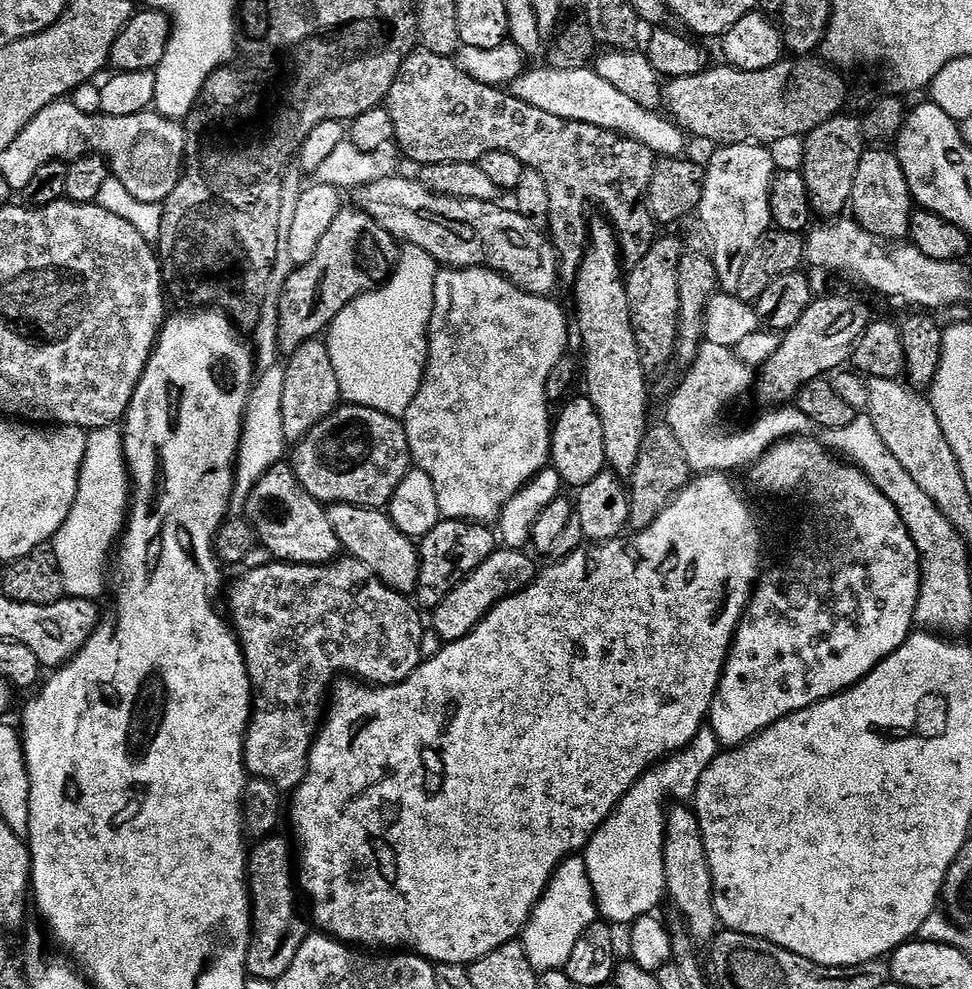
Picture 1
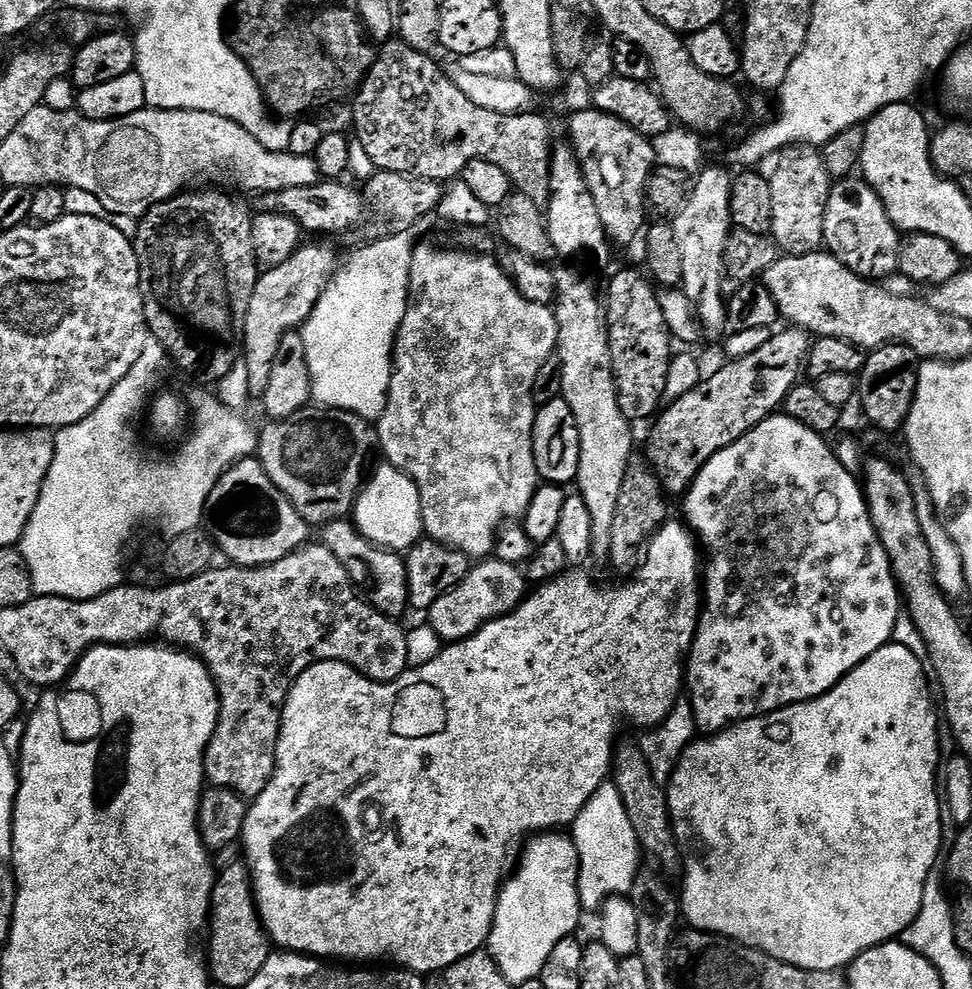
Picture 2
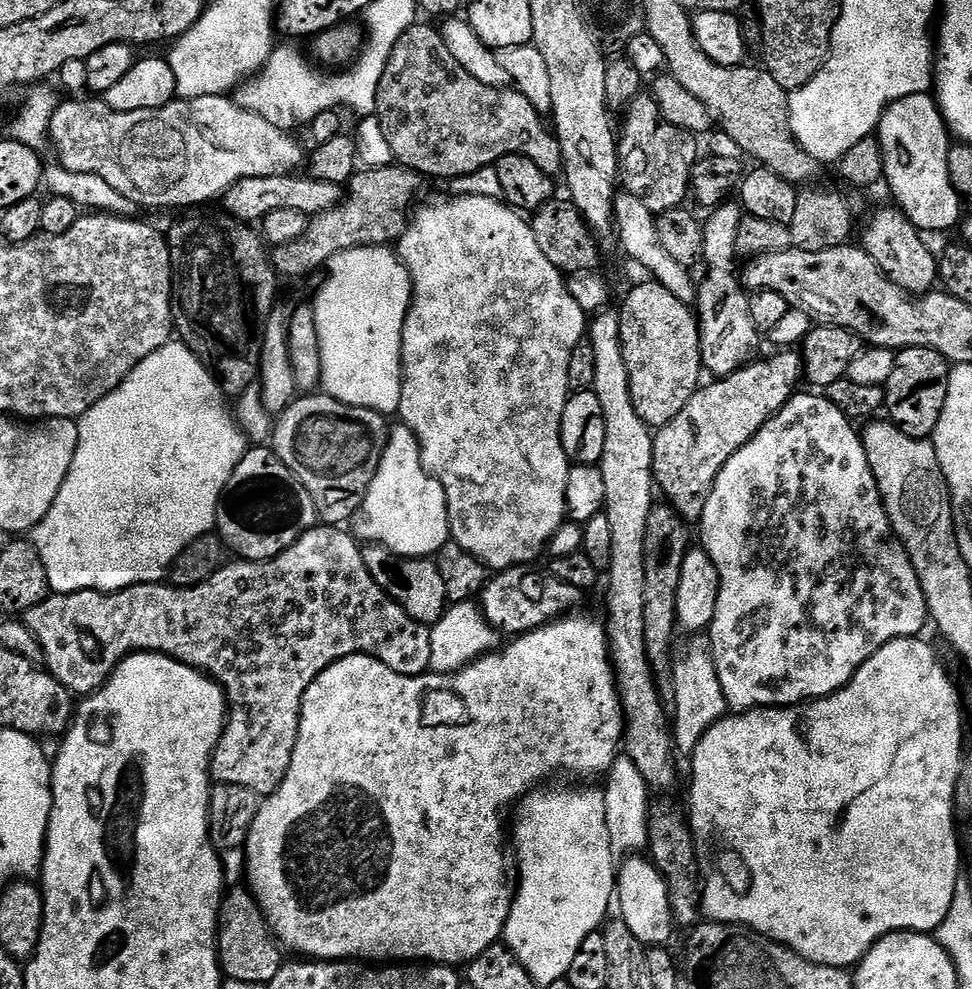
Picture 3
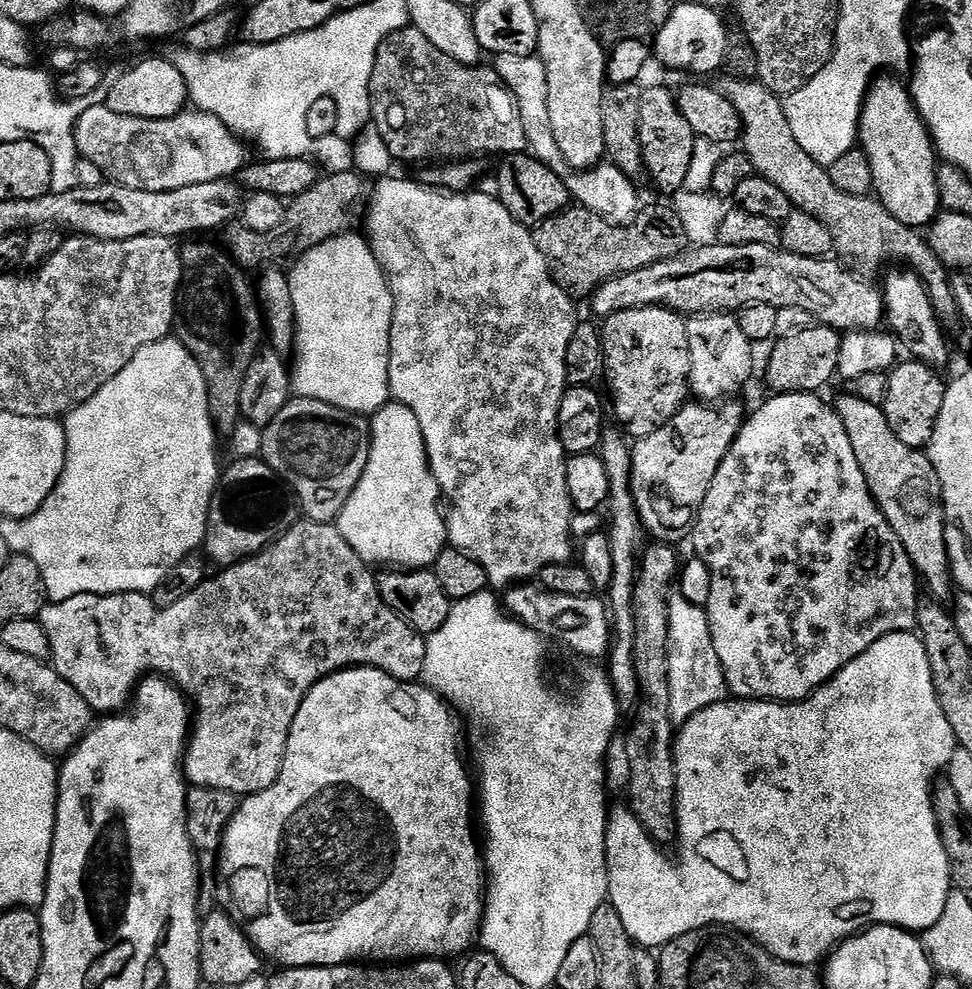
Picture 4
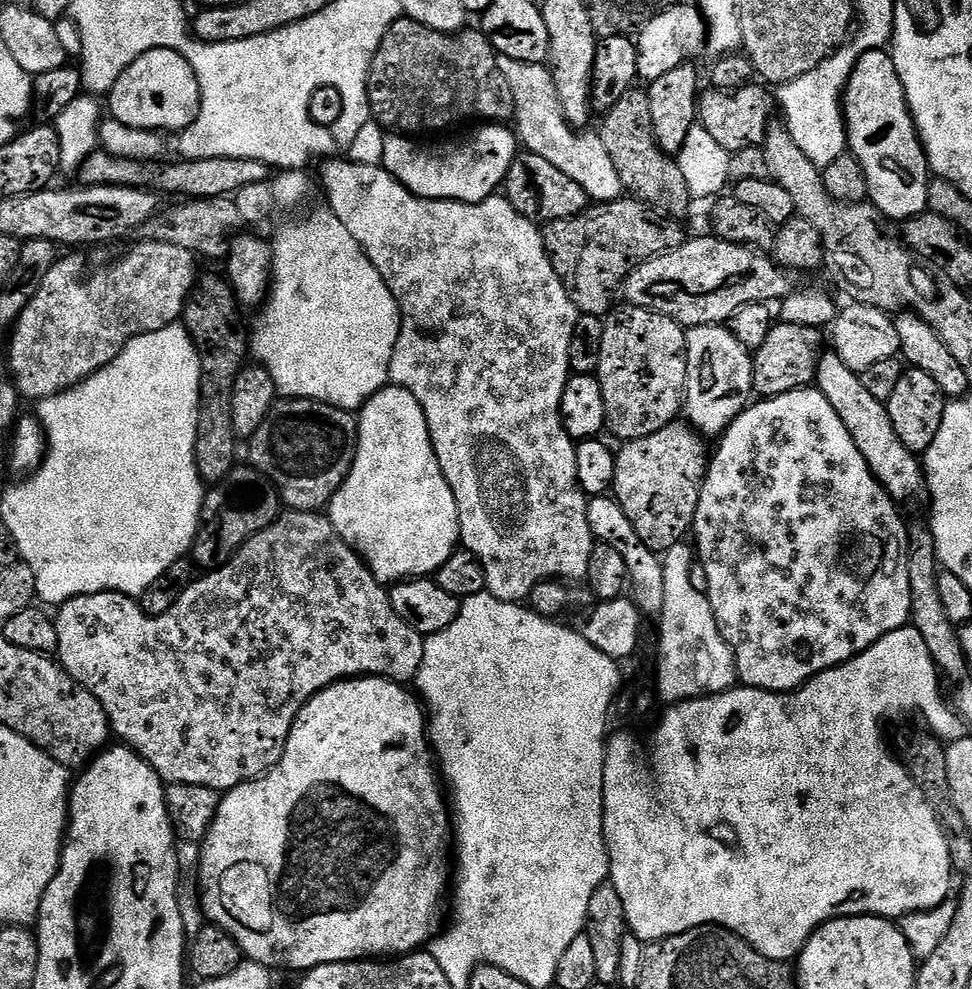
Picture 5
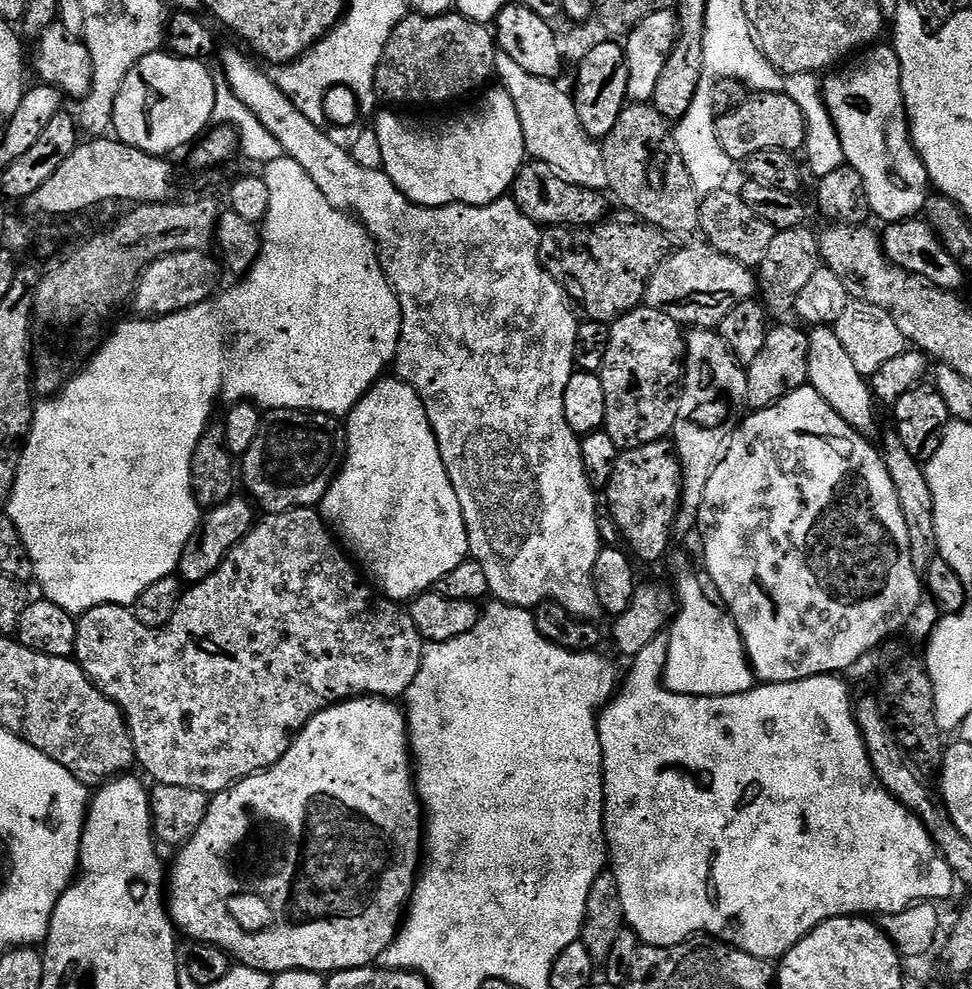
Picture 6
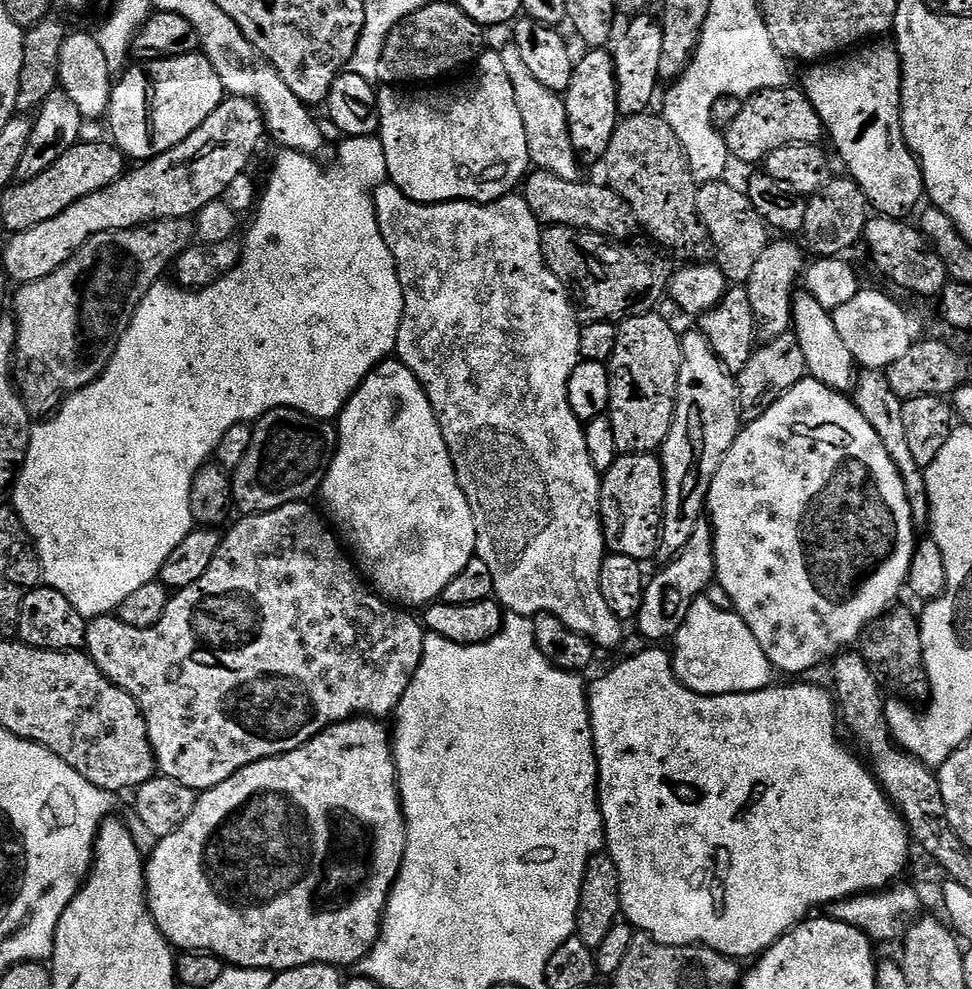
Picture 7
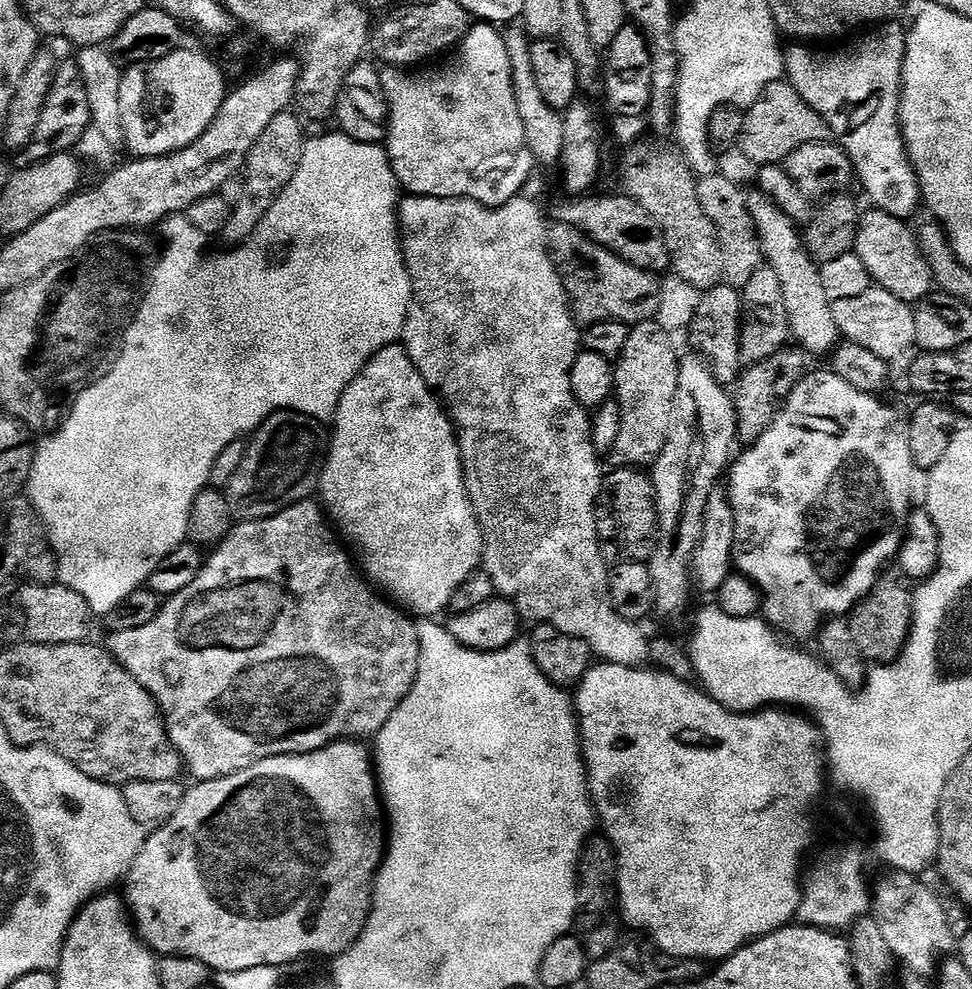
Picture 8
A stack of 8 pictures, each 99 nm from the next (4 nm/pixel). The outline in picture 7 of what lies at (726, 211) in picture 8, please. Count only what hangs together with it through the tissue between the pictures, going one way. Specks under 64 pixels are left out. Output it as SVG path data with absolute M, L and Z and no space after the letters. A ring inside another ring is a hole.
M723 179L699 185L698 214L713 240L715 266L720 268L729 285L744 286L758 263L758 257L766 251L766 246L770 243L770 229L762 214L754 210L747 191L728 183L727 179Z

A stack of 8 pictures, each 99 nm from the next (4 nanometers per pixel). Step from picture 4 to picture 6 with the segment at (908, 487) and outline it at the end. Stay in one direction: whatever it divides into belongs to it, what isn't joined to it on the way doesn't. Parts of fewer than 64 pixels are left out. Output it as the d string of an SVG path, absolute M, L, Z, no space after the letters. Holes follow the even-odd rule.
M816 326L808 332L810 342L810 370L808 371L808 384L817 392L825 402L843 420L863 436L871 437L876 428L876 408L878 401L872 395L869 381L854 367L850 354L838 339L835 327Z

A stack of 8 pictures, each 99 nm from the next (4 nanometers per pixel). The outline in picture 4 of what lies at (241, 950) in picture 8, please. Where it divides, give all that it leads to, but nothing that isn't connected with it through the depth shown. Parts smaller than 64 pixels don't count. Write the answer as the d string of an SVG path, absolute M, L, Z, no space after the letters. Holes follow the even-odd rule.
M343 668L340 672L322 678L308 691L298 714L294 718L294 726L290 730L290 738L284 755L284 765L280 777L266 790L256 792L252 796L239 801L234 818L226 830L224 840L220 844L218 859L220 859L220 873L216 876L216 900L221 909L227 912L231 920L243 928L245 934L256 947L261 957L273 960L288 970L297 968L333 968L336 964L349 962L415 962L429 958L449 958L448 956L463 957L477 943L480 935L480 925L484 923L484 897L486 895L486 869L482 859L482 848L472 837L472 820L474 824L474 780L468 777L468 768L464 765L464 756L460 753L460 728L456 725L457 713L446 703L443 696L420 682L405 682L396 680L377 668ZM284 848L284 884L280 884L280 851ZM272 908L272 916L264 916ZM469 947L469 948L468 948ZM468 948L468 949L467 949ZM465 951L465 952L464 952ZM464 952L464 953L463 953Z

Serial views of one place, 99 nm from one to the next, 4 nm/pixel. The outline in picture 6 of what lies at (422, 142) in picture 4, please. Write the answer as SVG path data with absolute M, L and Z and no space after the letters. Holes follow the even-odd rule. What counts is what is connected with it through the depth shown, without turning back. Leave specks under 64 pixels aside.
M451 10L442 16L422 16L417 14L408 14L404 20L398 22L396 29L390 34L389 41L386 42L386 48L382 52L381 61L378 62L376 74L376 95L381 101L384 100L385 105L400 106L396 104L448 104L451 100L460 100L463 96L468 96L475 90L476 84L480 84L483 80L492 80L496 74L496 54L498 45L493 29L486 24L479 24L470 18L461 16L459 12Z

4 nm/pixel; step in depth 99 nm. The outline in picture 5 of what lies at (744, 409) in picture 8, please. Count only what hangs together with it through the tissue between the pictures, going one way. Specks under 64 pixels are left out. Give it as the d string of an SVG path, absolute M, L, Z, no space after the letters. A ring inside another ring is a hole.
M783 322L773 323L770 338L766 338L766 342L755 349L752 357L753 393L760 398L771 398L815 385L820 357L825 348L826 336L821 329Z

